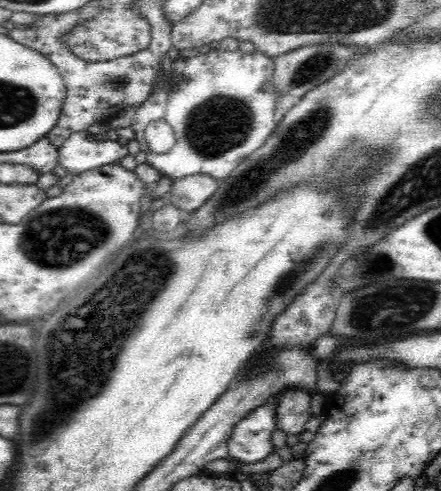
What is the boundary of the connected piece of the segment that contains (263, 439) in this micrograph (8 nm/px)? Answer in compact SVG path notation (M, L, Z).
M275 399L250 411L234 426L228 439L230 457L246 464L264 460L272 452L276 422Z

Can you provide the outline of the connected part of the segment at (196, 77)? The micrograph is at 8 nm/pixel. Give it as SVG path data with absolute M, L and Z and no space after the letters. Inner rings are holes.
M221 48L200 52L199 56L179 59L171 62L166 71L168 84L154 88L153 93L140 105L131 122L135 139L139 142L139 148L146 154L146 164L153 166L161 176L168 177L172 181L180 180L192 175L208 175L214 180L224 180L242 160L258 150L266 138L277 126L278 114L276 108L276 96L280 92L272 87L272 72L275 59L256 50L244 53L240 49L225 51ZM262 84L267 84L267 89L262 89ZM164 119L172 127L175 134L175 143L166 154L155 154L150 150L145 139L145 130L153 120Z

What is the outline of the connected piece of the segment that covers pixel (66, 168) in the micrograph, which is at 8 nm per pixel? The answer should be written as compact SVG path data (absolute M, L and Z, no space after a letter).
M82 130L71 134L58 147L58 170L78 176L99 166L119 164L128 151L129 145L113 135L107 140L94 141L93 135Z

